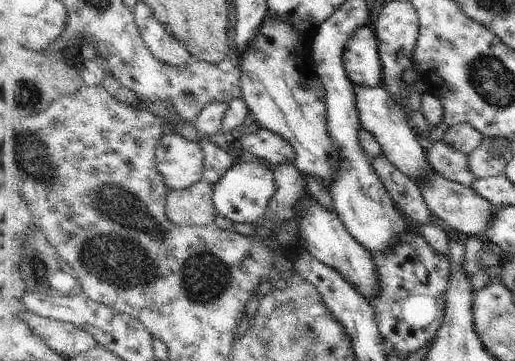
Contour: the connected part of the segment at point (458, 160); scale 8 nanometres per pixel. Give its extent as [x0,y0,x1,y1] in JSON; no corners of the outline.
[428,141,476,187]

